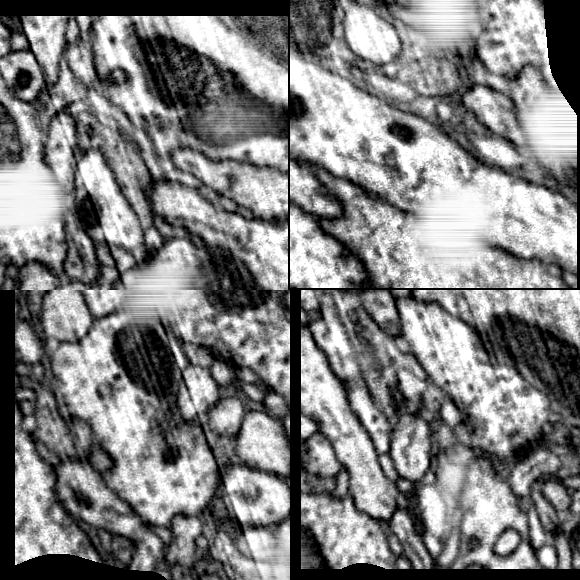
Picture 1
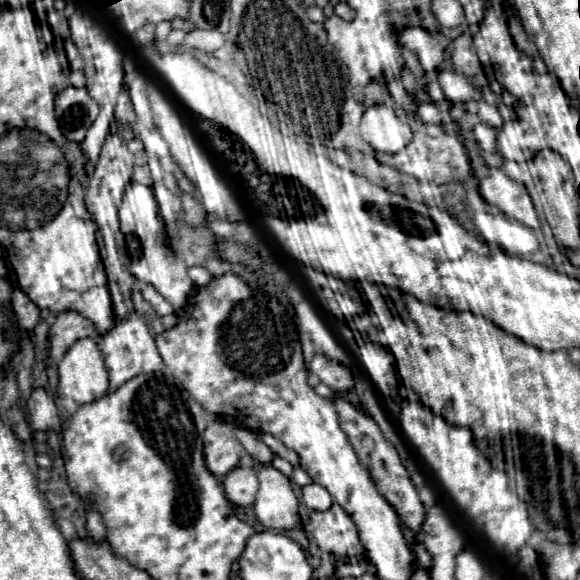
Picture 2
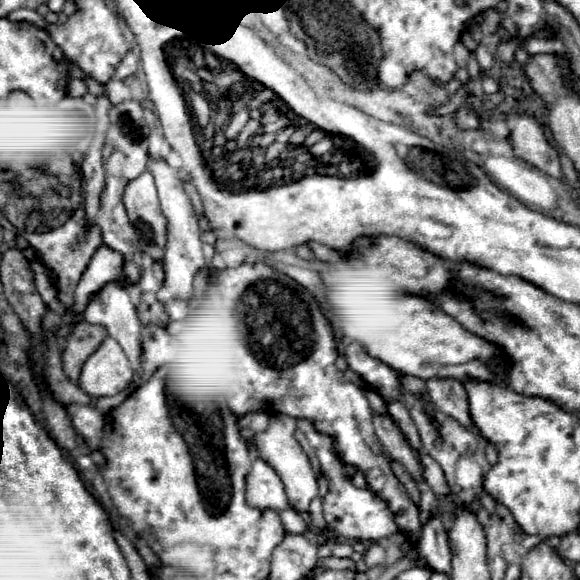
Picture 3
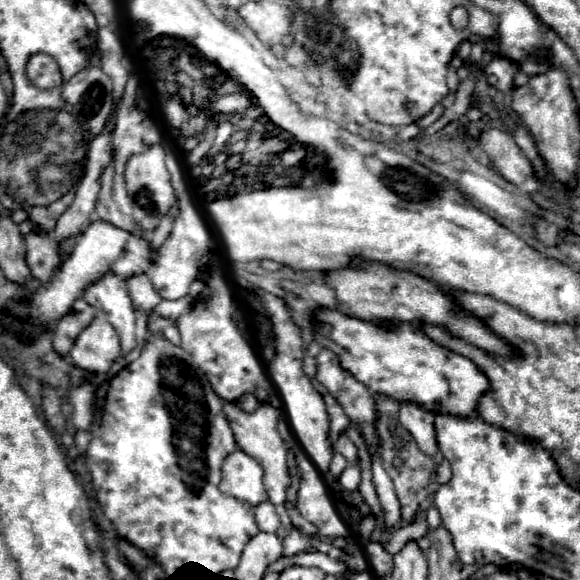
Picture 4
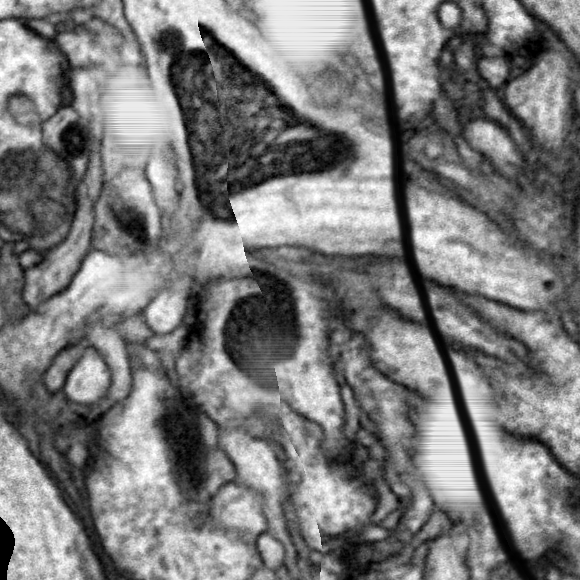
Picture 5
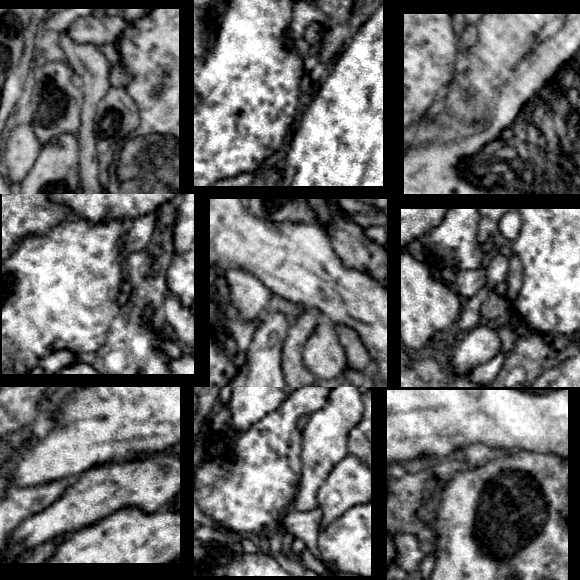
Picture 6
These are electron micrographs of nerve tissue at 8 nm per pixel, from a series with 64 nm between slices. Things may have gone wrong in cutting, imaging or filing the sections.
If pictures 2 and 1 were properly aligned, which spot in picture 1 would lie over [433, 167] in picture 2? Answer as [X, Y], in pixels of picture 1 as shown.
[416, 75]

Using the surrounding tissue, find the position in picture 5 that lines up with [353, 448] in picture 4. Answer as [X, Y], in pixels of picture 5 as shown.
[374, 438]

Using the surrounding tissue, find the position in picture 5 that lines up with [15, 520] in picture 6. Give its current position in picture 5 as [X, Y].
[533, 343]

